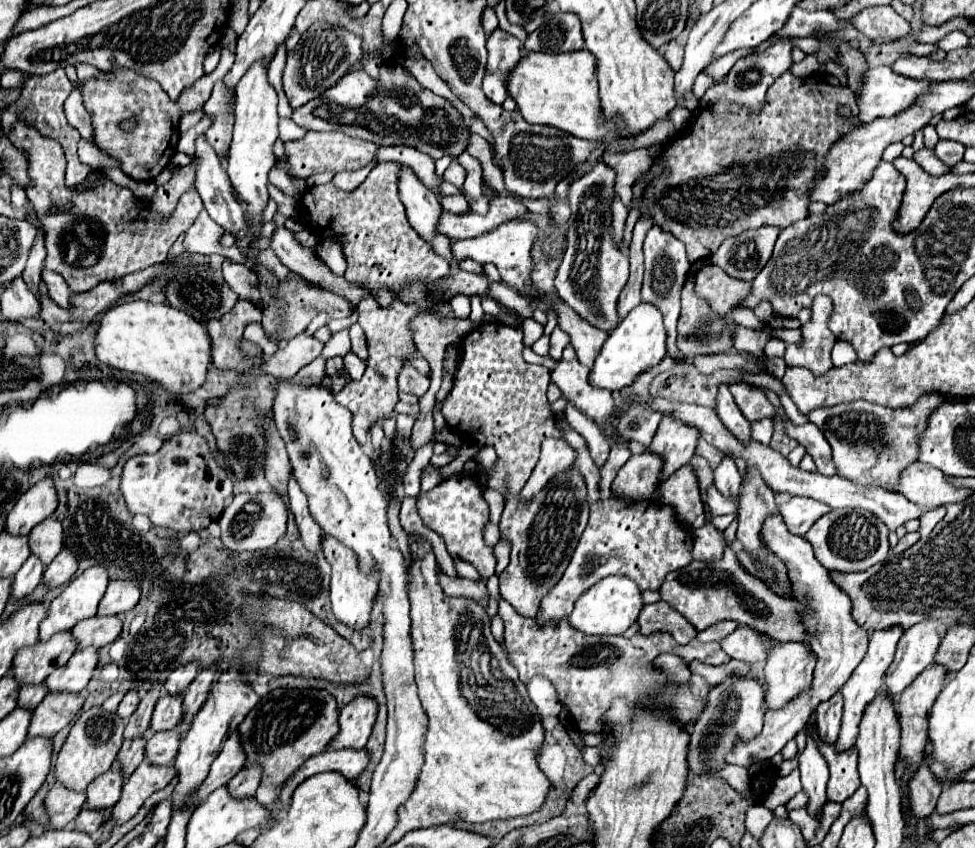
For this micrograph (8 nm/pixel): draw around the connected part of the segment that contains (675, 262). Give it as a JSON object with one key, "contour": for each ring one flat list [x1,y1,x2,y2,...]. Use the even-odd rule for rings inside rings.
{"contour":[[652,226,646,240,644,240,644,256,646,256,646,272,644,272,644,286,642,286,642,300,658,306,658,310,664,316,664,326,666,326,666,346,668,346,668,356,674,358,676,362,688,362,686,356,676,346,676,322,680,314,680,292,686,282,686,274,690,270,690,262,686,258,684,246,678,238,672,234,662,232,658,226]]}

